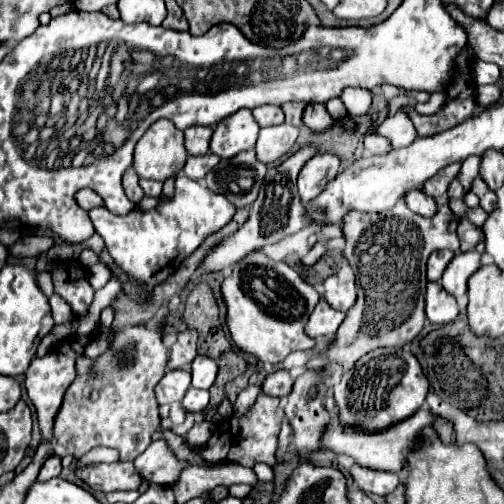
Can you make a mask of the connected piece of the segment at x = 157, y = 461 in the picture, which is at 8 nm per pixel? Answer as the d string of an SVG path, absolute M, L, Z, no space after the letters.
M162 440L152 442L148 450L134 460L134 468L144 480L148 482L152 480L162 486L172 484L178 478L182 466L188 466L188 464L178 460Z

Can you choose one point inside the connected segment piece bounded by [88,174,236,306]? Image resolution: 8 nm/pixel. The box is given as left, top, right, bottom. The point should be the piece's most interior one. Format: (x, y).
(148, 247)

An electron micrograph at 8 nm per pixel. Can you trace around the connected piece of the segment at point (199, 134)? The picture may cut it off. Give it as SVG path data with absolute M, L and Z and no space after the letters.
M194 126L188 128L186 132L186 150L190 156L202 156L210 152L210 138L212 138L212 128L210 126Z

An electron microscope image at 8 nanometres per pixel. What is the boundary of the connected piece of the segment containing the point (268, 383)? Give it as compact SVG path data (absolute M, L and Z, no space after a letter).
M276 370L264 378L262 392L274 398L282 398L282 396L288 396L288 392L292 390L292 384L294 380L288 374L288 370Z

